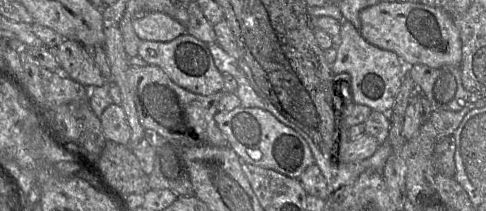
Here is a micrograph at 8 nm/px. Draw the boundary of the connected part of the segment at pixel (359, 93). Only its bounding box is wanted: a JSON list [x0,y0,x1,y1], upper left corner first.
[330,20,408,113]

